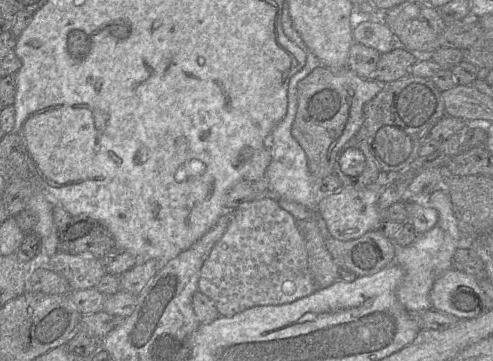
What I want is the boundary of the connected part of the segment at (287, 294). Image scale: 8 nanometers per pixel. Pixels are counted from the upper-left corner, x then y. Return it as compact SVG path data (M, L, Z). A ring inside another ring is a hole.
M269 197L241 203L233 211L225 232L204 261L198 281L198 291L211 299L219 314L225 317L255 306L291 303L311 295L315 290L304 237L298 223L279 206L278 200Z

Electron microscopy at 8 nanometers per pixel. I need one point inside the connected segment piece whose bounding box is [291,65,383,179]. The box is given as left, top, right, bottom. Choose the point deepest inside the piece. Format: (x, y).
(330, 104)

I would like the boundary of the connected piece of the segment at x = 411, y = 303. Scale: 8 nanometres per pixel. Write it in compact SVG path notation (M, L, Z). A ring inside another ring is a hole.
M439 225L419 234L410 245L397 246L395 262L404 270L404 279L396 291L397 298L408 311L422 311L432 308L430 292L435 280L453 267L453 256L458 243Z

